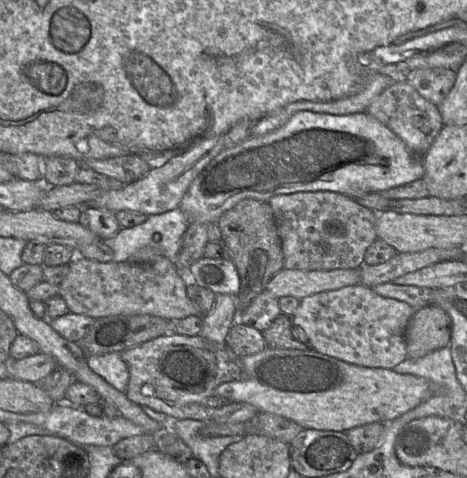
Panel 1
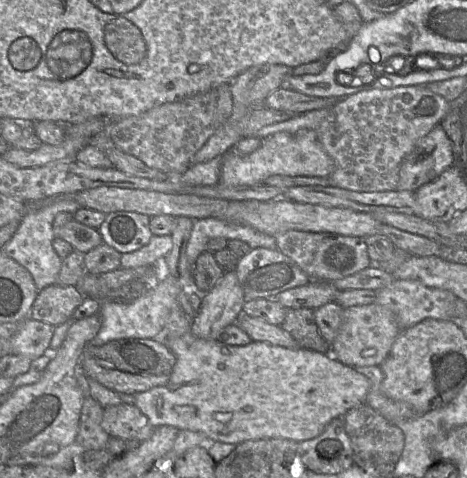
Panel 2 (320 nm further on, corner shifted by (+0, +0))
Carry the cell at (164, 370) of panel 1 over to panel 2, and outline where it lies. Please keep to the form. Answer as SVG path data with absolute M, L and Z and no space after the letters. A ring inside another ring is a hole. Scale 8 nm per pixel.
M123 338L101 346L86 345L80 364L88 378L117 393L136 394L166 384L176 357L166 342L151 338Z

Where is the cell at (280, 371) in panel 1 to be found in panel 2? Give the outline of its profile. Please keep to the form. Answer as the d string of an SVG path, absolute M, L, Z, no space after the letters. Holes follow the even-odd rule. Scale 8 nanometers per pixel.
M191 332L166 340L176 357L168 382L133 394L135 406L154 427L170 425L178 430L203 433L209 442L239 444L246 440L283 438L296 442L312 439L323 432L329 422L344 416L350 409L365 403L370 380L337 360L305 348L286 348L265 342L227 345L216 340L196 337Z

